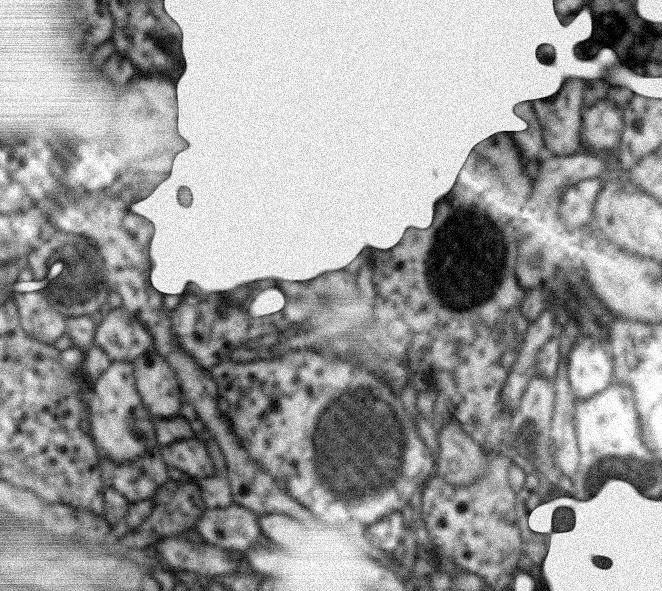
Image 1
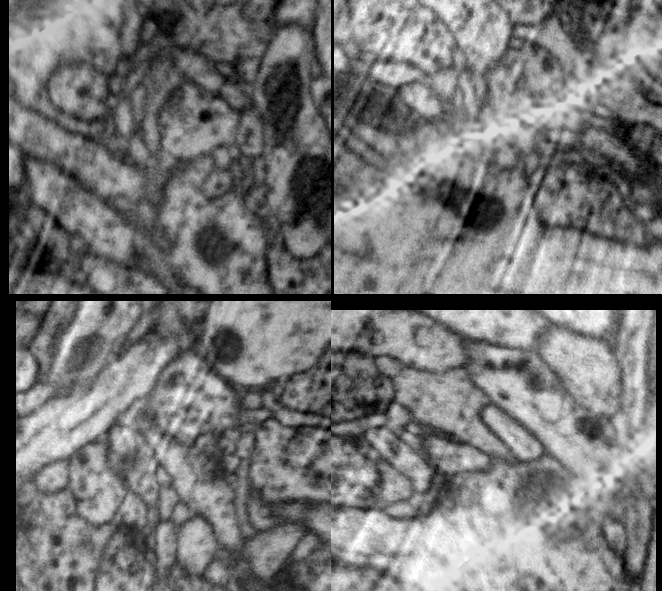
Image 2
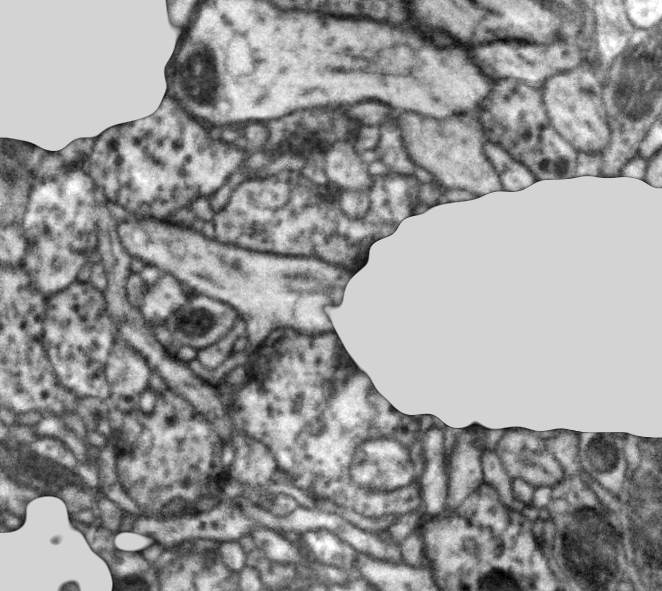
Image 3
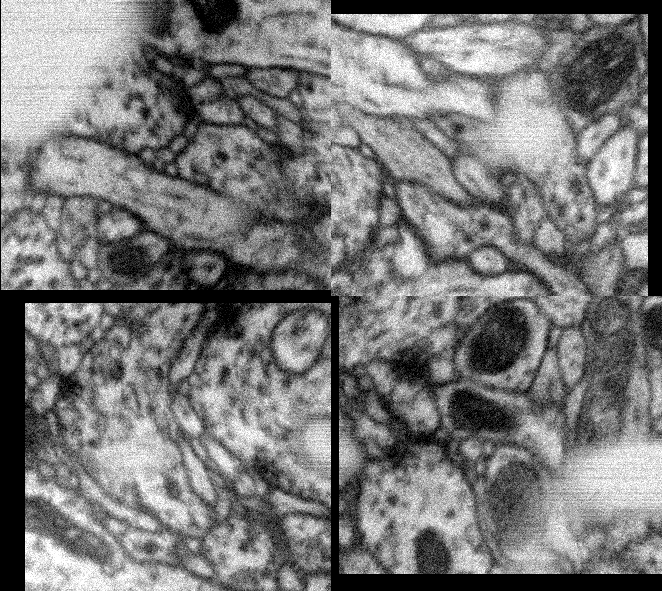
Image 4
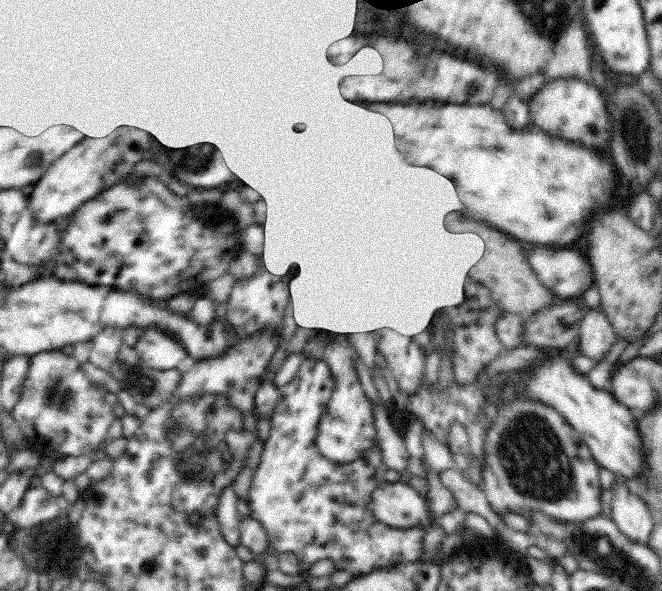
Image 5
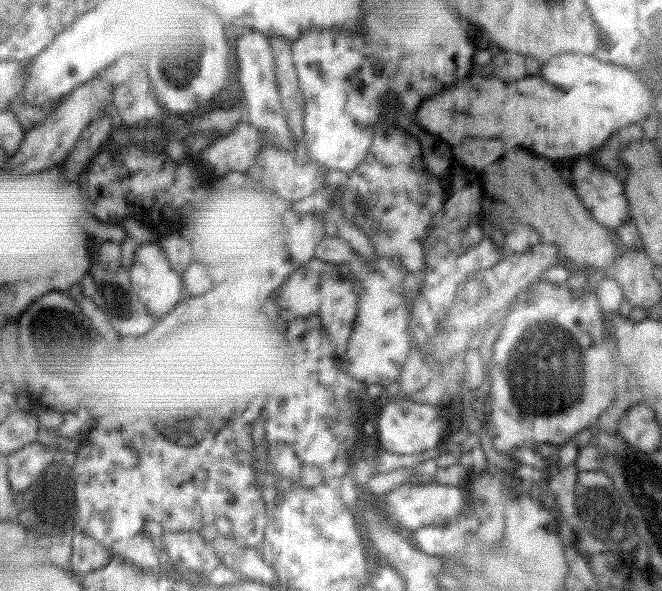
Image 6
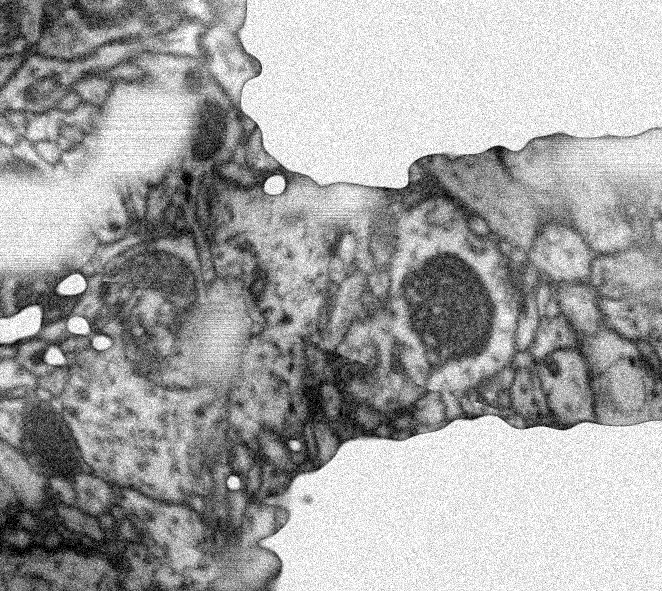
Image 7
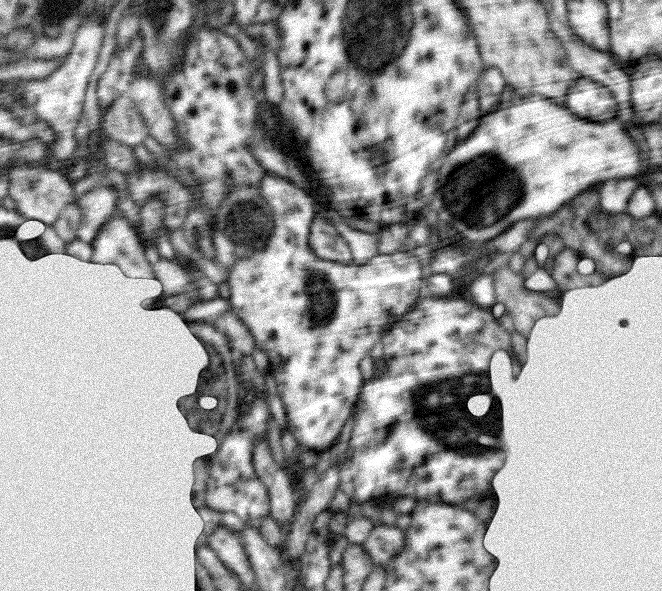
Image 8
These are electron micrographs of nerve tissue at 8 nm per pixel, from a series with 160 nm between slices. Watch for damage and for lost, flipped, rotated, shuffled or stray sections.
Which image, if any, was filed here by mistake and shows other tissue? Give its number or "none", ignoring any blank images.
none

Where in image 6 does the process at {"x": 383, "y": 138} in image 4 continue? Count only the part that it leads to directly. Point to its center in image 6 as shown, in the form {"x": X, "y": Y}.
{"x": 530, "y": 184}

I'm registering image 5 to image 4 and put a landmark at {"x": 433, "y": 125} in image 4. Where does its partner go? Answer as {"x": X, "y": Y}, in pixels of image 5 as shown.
{"x": 501, "y": 203}

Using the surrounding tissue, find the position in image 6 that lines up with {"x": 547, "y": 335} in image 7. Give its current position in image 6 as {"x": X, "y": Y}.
{"x": 629, "y": 391}

